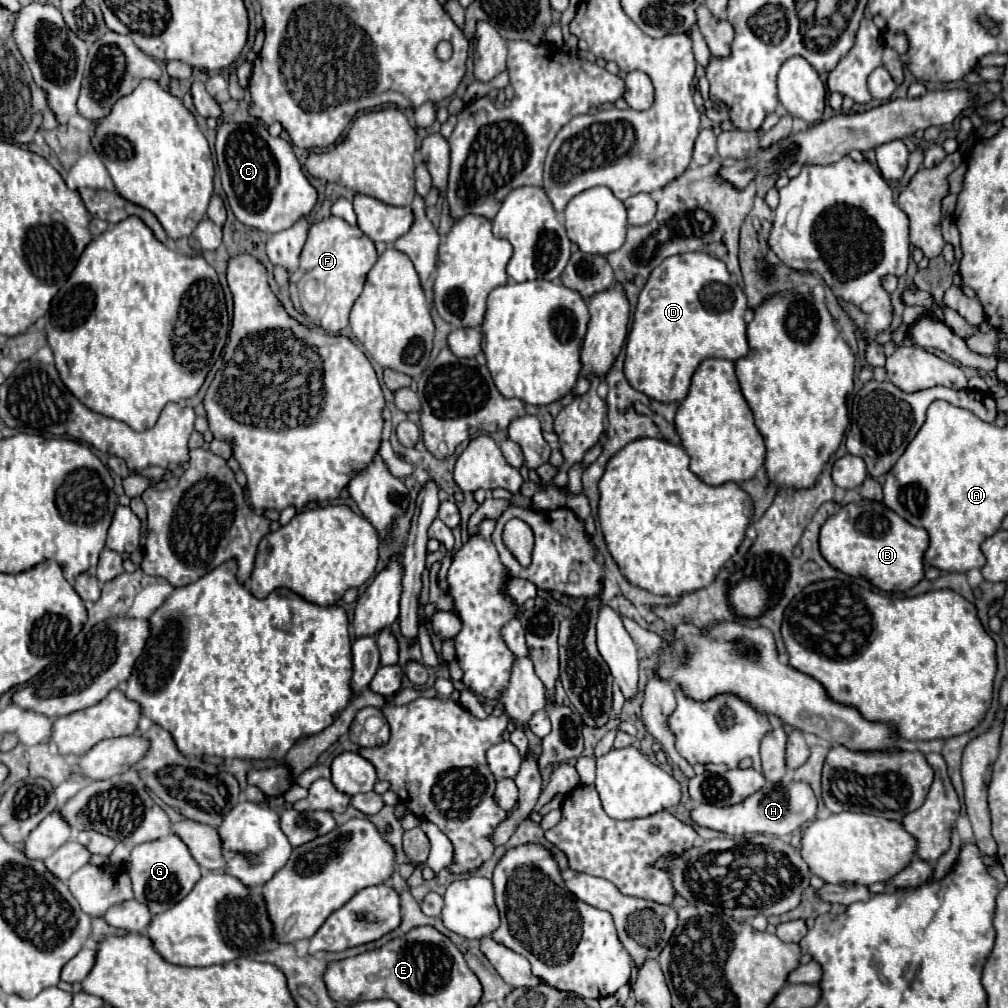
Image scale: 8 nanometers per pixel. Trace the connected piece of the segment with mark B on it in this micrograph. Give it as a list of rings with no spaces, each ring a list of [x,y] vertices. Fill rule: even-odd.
[[[861,501],[861,503],[845,505],[837,515],[831,515],[825,521],[825,525],[821,527],[819,545],[821,545],[821,555],[835,569],[839,569],[851,577],[863,575],[881,591],[909,591],[925,575],[923,557],[925,557],[925,551],[929,547],[929,535],[923,527],[913,527],[911,523],[901,519],[895,511],[887,509],[883,503]]]

